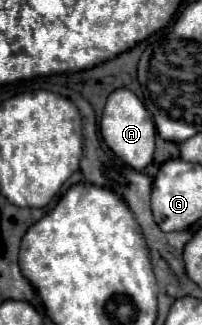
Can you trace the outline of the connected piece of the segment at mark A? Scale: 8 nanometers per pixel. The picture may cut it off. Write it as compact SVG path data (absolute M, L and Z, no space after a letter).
M121 88L107 98L107 104L101 116L101 136L105 144L131 168L143 170L147 164L151 164L153 150L155 150L155 124L149 112L145 110L143 102L131 90Z

